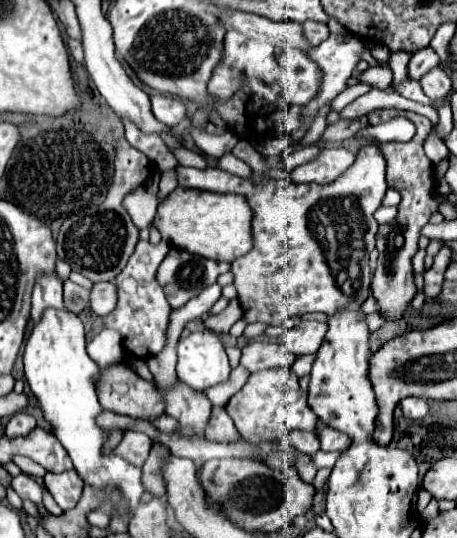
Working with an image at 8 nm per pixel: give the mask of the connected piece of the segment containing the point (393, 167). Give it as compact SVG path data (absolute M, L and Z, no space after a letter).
M377 109L367 113L369 125L383 123L395 115L403 115L411 119L417 127L417 133L411 141L399 143L399 145L381 145L381 153L387 163L387 185L395 191L401 193L401 205L397 207L399 213L395 217L393 225L379 225L377 233L377 269L373 273L373 297L377 299L379 313L387 321L399 321L403 313L407 311L411 299L417 295L417 287L413 283L413 267L411 267L411 257L417 253L417 241L419 241L419 231L421 227L429 221L431 213L437 211L437 199L435 199L435 181L433 181L433 169L431 161L427 159L423 151L423 139L431 131L431 121L423 115L411 113L411 111L399 111L399 109Z

